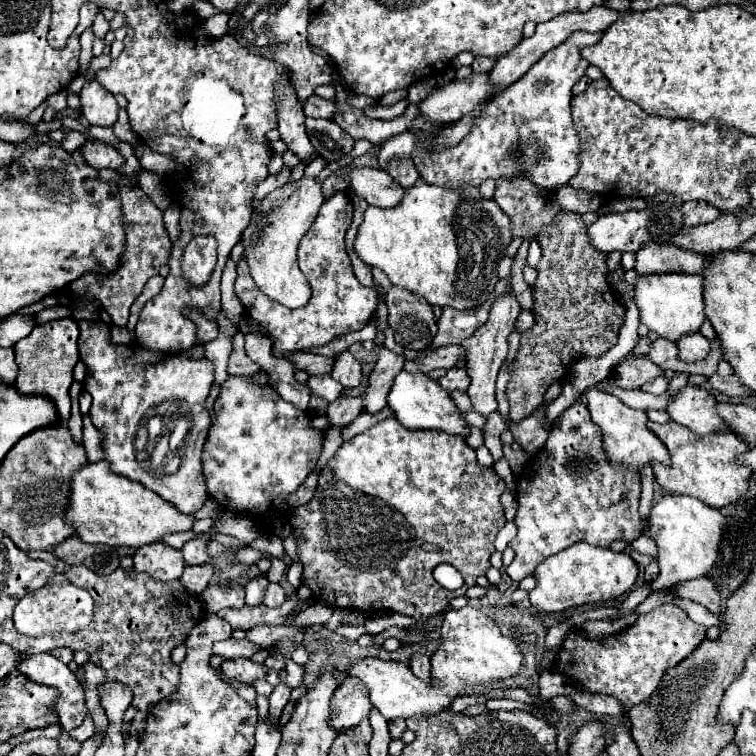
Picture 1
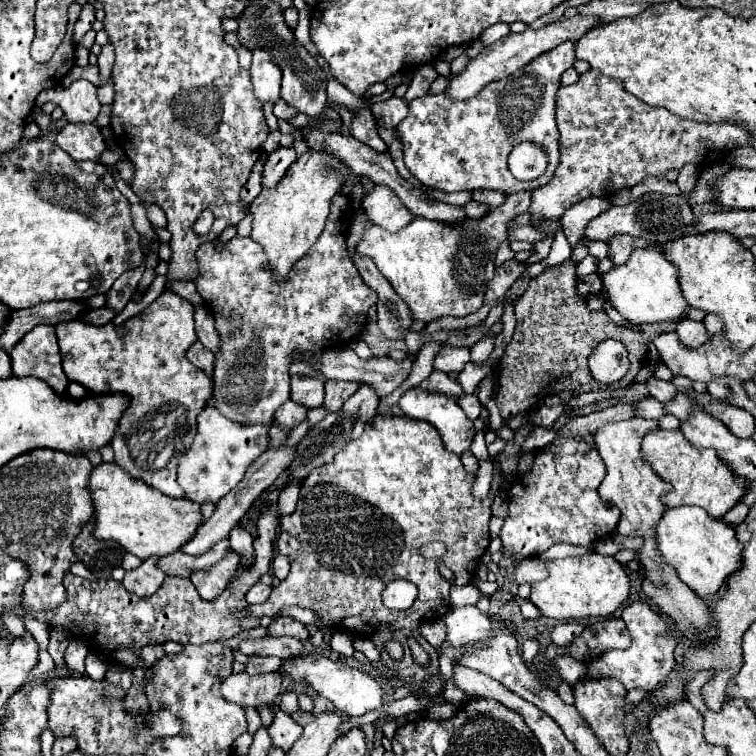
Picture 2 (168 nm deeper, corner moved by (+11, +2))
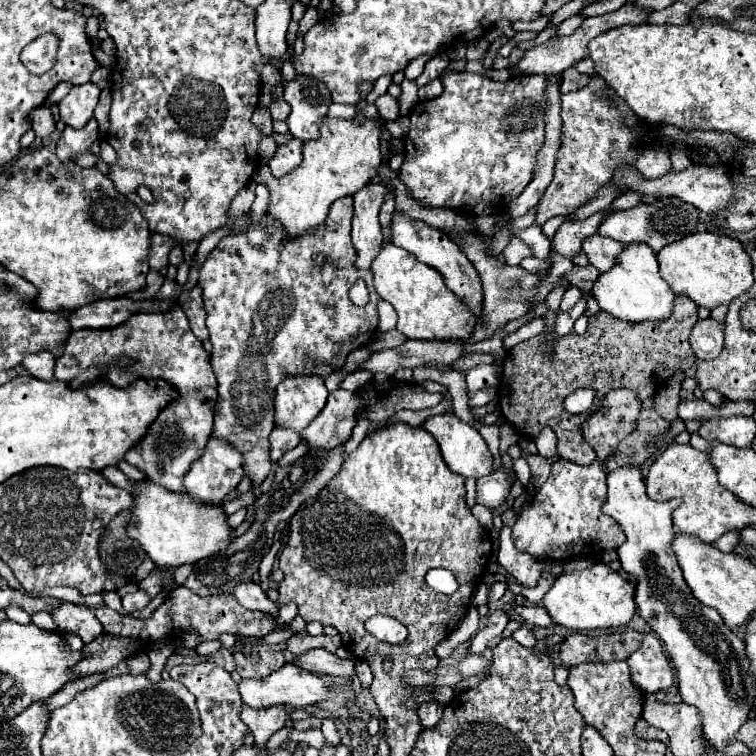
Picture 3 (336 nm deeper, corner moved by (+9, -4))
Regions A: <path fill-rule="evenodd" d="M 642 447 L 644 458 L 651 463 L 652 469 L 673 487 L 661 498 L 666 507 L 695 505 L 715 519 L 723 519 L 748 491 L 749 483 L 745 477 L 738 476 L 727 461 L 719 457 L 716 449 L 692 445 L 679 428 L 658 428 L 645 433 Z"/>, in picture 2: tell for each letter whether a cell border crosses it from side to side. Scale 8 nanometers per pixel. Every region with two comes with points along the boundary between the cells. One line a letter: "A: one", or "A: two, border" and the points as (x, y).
A: one

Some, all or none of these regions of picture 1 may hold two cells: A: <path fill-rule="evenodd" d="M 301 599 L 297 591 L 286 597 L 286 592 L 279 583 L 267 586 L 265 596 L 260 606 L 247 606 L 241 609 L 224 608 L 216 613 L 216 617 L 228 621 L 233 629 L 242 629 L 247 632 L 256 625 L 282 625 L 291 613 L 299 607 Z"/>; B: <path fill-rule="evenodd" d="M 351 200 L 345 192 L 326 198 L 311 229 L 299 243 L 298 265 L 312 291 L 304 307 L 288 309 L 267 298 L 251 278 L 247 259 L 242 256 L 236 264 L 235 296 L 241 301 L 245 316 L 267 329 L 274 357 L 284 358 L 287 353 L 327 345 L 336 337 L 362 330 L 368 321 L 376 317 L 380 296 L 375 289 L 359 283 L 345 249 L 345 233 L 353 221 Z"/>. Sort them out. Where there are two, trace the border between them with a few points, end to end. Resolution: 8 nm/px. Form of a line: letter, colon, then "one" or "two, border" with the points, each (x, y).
A: two, border (286, 597), (279, 606), (269, 607), (262, 604)
B: one

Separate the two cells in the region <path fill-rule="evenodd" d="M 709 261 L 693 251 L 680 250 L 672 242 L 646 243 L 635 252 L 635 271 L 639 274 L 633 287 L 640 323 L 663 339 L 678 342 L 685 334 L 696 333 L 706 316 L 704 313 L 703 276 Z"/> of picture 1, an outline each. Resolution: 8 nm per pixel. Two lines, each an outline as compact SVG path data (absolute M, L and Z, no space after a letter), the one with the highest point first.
M654 242L646 243L635 252L635 271L643 276L650 274L702 274L709 261L706 256L695 254L693 251L680 250L672 246L672 242L659 244Z
M702 274L639 275L633 287L640 323L663 339L678 342L685 334L696 333L706 316L704 313Z

